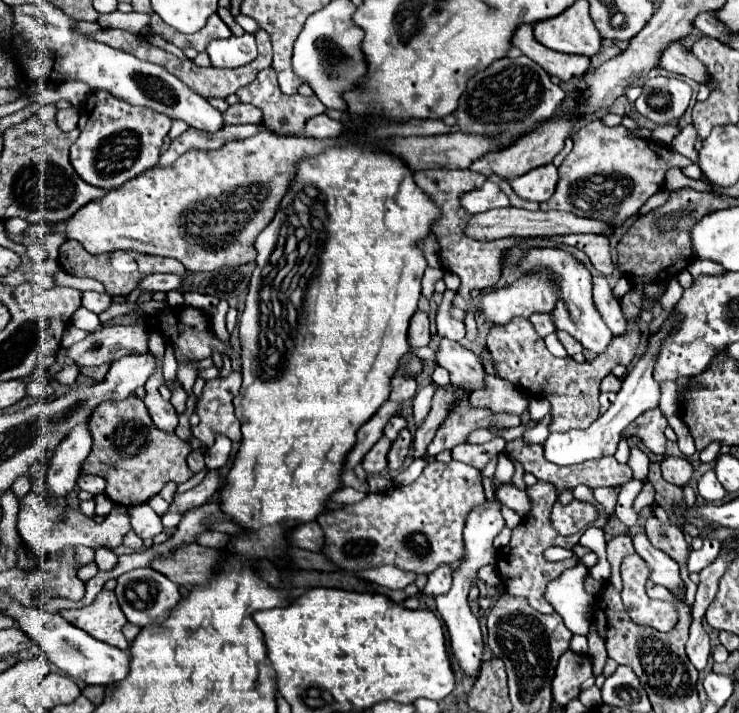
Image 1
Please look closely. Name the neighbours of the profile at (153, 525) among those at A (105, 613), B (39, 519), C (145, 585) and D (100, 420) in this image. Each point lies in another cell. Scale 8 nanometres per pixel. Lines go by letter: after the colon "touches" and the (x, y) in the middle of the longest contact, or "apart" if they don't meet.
A: apart
B: touches (129, 519)
C: apart
D: touches (136, 503)

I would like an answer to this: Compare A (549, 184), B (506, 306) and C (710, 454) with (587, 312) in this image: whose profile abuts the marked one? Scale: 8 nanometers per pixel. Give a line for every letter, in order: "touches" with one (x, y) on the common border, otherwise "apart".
A: apart
B: touches (549, 279)
C: apart

